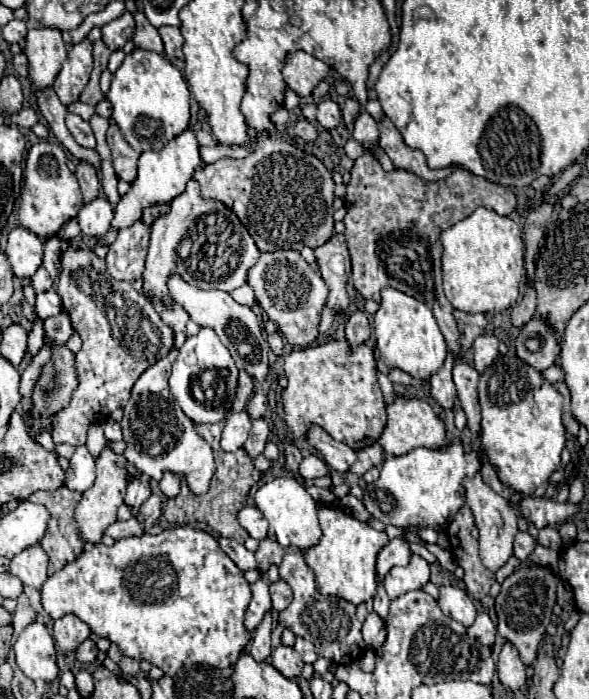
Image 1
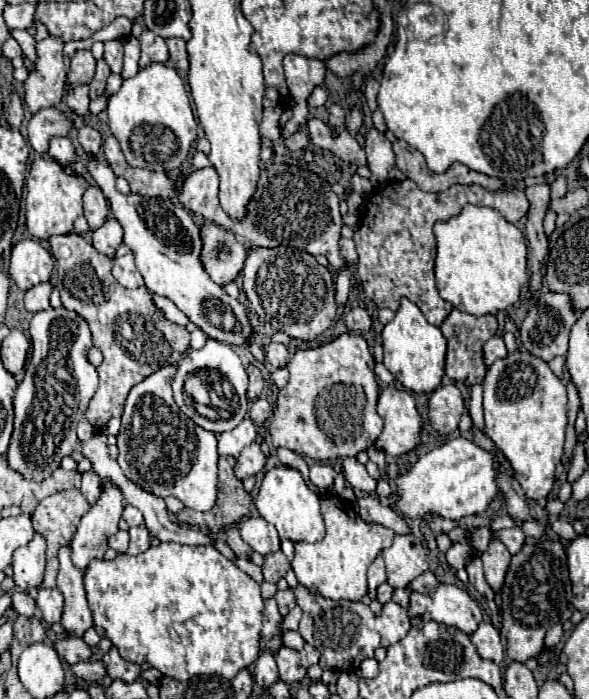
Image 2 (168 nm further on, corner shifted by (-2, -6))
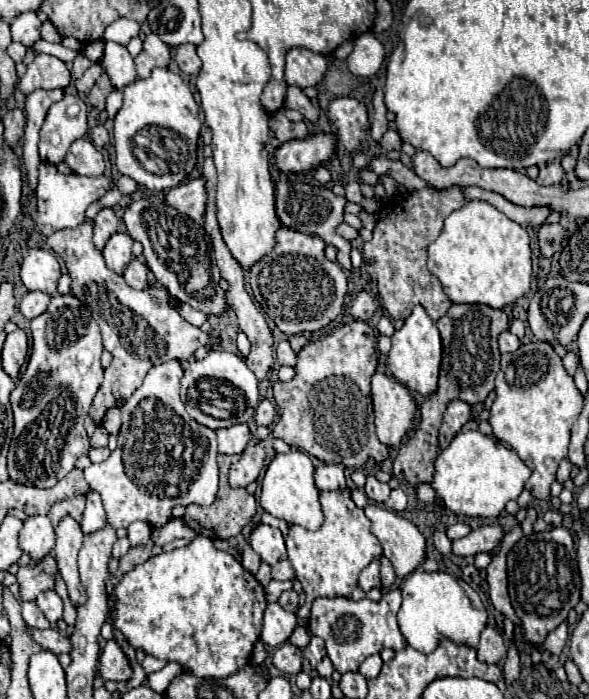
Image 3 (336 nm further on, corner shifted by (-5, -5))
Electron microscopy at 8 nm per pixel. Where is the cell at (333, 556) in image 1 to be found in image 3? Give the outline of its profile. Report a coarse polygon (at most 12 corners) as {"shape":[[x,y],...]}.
{"shape":[[348,488],[322,492],[324,524],[290,526],[306,600],[350,596],[382,556]]}

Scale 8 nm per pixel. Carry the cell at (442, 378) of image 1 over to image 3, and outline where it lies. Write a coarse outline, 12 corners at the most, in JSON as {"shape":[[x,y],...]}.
{"shape":[[452,400],[438,432],[440,450],[470,420],[472,410],[462,400]]}

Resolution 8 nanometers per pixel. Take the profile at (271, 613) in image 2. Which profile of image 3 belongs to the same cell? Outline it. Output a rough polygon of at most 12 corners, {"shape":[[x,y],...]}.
{"shape":[[278,602],[264,612],[260,640],[280,646],[296,628],[296,616]]}

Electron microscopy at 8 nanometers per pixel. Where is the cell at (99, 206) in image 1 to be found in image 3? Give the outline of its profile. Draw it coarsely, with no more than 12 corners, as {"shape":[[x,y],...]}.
{"shape":[[126,232],[108,238],[102,254],[110,270],[122,274],[134,240]]}

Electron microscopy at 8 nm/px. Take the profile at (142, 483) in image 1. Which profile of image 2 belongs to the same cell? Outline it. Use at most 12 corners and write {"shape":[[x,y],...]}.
{"shape":[[125,505],[123,519],[129,527],[143,525],[143,515],[137,507]]}

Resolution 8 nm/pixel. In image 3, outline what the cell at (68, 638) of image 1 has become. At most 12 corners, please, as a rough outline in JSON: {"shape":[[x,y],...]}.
{"shape":[[66,516],[56,528],[54,556],[74,606],[86,592],[76,556],[82,546],[80,524]]}

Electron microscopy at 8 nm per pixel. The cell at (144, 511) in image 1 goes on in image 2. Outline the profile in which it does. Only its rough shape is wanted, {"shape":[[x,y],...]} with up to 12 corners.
{"shape":[[131,527],[125,555],[139,555],[149,549],[151,535],[141,527]]}

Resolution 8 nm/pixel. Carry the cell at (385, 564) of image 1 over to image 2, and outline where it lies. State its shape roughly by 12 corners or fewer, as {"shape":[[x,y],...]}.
{"shape":[[379,555],[367,569],[369,597],[387,581],[385,563]]}

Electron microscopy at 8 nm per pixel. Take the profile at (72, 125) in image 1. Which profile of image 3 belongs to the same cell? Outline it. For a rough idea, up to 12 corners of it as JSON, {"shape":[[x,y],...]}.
{"shape":[[104,126],[90,130],[90,140],[98,150],[110,144]]}

